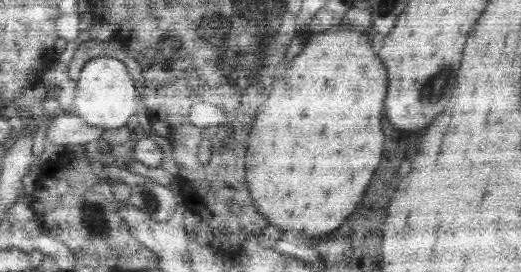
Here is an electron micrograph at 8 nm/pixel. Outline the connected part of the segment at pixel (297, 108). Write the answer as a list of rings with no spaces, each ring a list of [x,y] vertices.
[[[341,24],[333,26],[323,33],[312,34],[303,49],[288,64],[283,77],[273,85],[267,103],[259,109],[259,113],[255,117],[255,125],[253,125],[253,129],[250,129],[251,135],[248,135],[249,147],[247,147],[244,159],[245,179],[250,197],[256,208],[259,209],[259,213],[267,217],[271,225],[277,225],[285,231],[303,233],[303,235],[293,233],[293,236],[302,238],[302,245],[311,246],[314,241],[315,244],[320,243],[320,241],[329,238],[327,233],[333,233],[333,231],[337,233],[338,228],[343,225],[343,219],[347,219],[355,211],[357,203],[363,197],[363,193],[365,193],[365,189],[367,189],[367,185],[369,185],[371,177],[373,177],[373,173],[379,165],[379,159],[381,159],[381,153],[383,153],[383,135],[353,135],[353,133],[363,133],[363,131],[381,133],[383,101],[385,101],[385,95],[387,95],[387,73],[385,73],[385,66],[382,64],[380,57],[371,48],[372,39],[373,35],[368,35],[367,31],[359,32],[349,28],[341,28]]]

